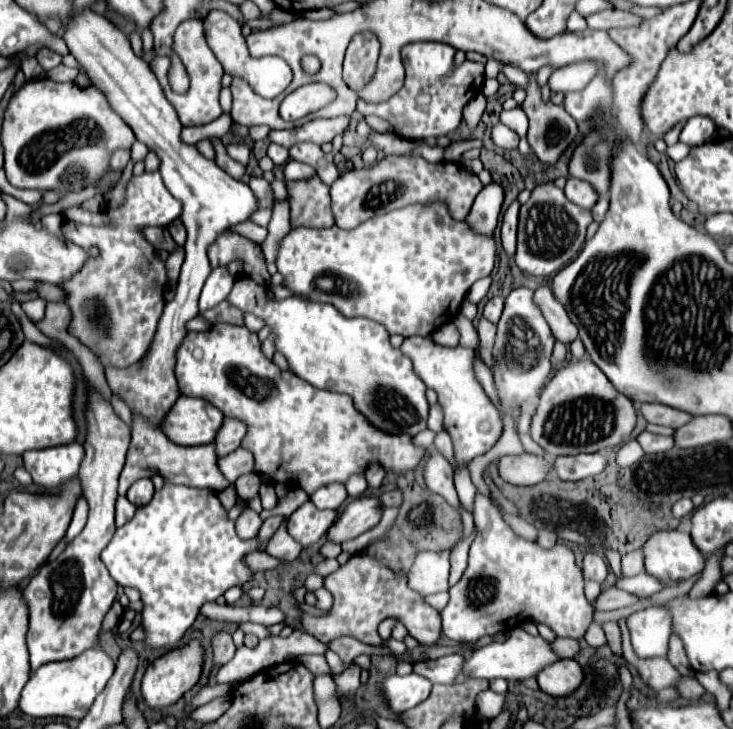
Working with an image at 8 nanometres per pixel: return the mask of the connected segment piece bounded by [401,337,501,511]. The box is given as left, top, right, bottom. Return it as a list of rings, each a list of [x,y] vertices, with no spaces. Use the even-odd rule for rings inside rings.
[[[409,337],[403,341],[401,351],[413,361],[415,373],[421,381],[439,395],[439,405],[443,409],[443,427],[453,441],[457,471],[455,471],[455,489],[461,503],[471,511],[475,485],[469,477],[467,463],[479,455],[485,455],[501,435],[501,419],[489,397],[485,395],[481,383],[475,377],[475,351],[467,347],[443,347],[425,337]]]

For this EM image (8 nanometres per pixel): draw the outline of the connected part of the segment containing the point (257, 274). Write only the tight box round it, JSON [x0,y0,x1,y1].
[209,231,271,285]

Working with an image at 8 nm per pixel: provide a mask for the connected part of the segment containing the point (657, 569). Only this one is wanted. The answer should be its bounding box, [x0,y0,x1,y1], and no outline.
[645,531,705,581]

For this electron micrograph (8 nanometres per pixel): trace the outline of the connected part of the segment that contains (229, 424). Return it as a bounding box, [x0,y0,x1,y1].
[215,417,245,457]

